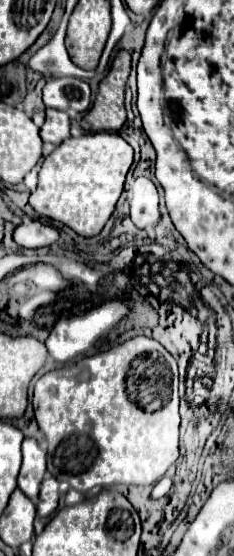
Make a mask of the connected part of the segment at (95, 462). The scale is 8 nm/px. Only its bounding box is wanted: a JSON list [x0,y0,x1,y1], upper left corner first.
[33,335,179,493]

